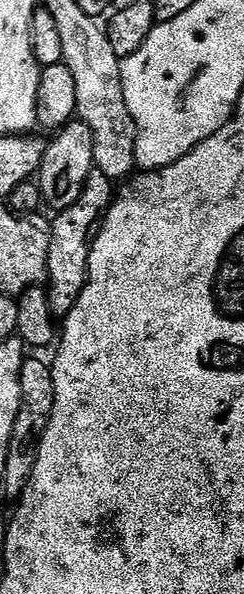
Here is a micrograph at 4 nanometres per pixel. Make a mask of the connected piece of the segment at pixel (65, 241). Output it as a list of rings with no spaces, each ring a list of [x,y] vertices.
[[[95,172],[88,178],[83,194],[69,209],[62,211],[55,223],[50,223],[49,260],[47,261],[47,277],[45,289],[49,296],[51,311],[56,319],[66,319],[67,313],[77,304],[81,292],[87,283],[87,265],[91,243],[103,220],[107,216],[107,209],[113,201],[113,182],[105,175]]]

